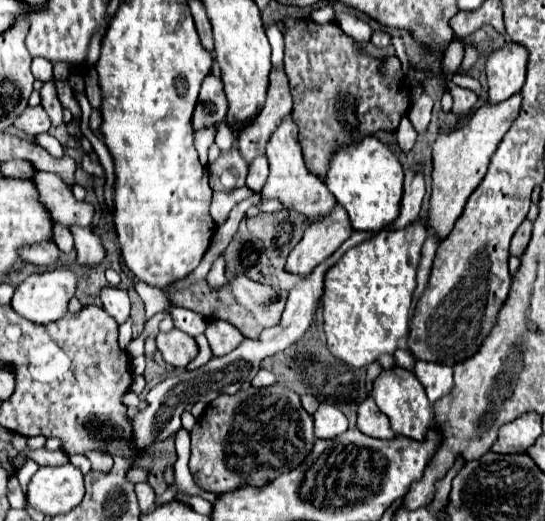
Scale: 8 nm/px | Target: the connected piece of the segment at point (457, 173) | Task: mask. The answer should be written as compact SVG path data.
M520 95L496 105L482 105L474 117L462 127L448 135L438 135L432 143L432 195L426 215L426 227L436 235L438 241L446 239L452 231L456 219L462 215L464 205L472 191L480 185L486 175L490 157L494 155L498 143L506 135L508 127L514 123L520 107Z

